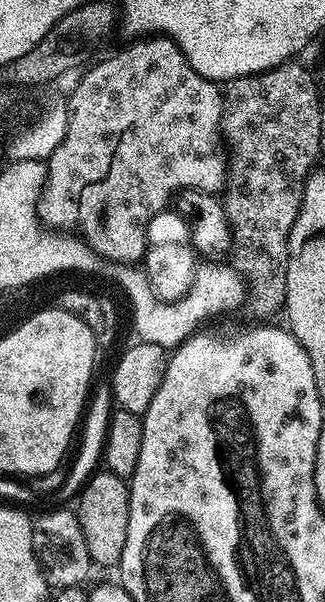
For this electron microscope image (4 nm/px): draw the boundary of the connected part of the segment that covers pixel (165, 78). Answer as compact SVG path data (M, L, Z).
M151 35L145 39L135 40L130 43L127 49L122 49L119 53L104 58L99 65L93 65L91 64L81 74L83 77L79 79L78 86L70 93L70 102L65 102L66 130L64 131L64 139L60 143L60 147L56 147L56 151L48 159L42 187L42 198L38 200L38 219L39 222L56 231L77 231L82 240L94 250L99 258L107 257L110 261L138 263L143 260L146 253L149 221L171 204L172 198L179 190L198 189L214 195L223 188L228 177L228 167L224 162L223 154L222 157L218 154L218 145L220 149L220 126L222 124L224 93L215 82L200 76L190 66L188 59L182 54L176 42L161 35Z

